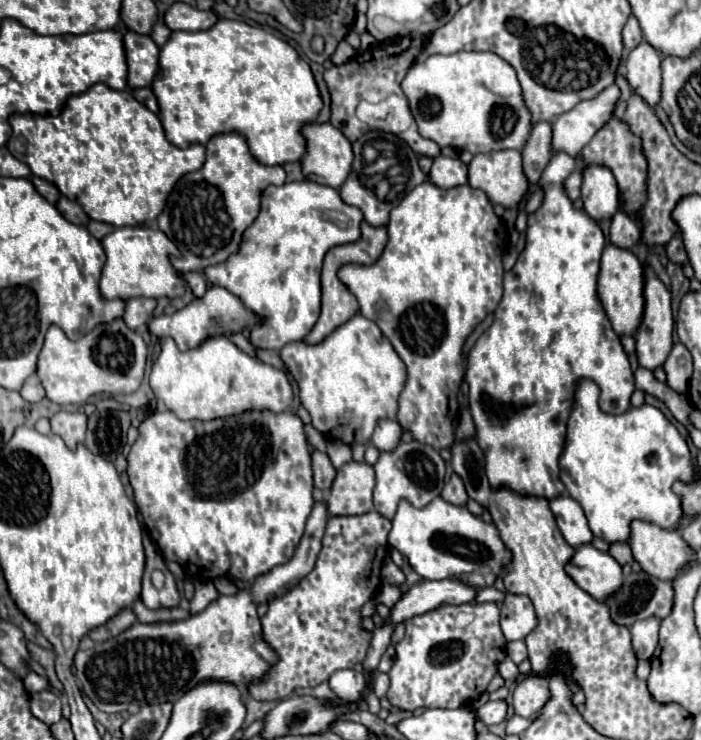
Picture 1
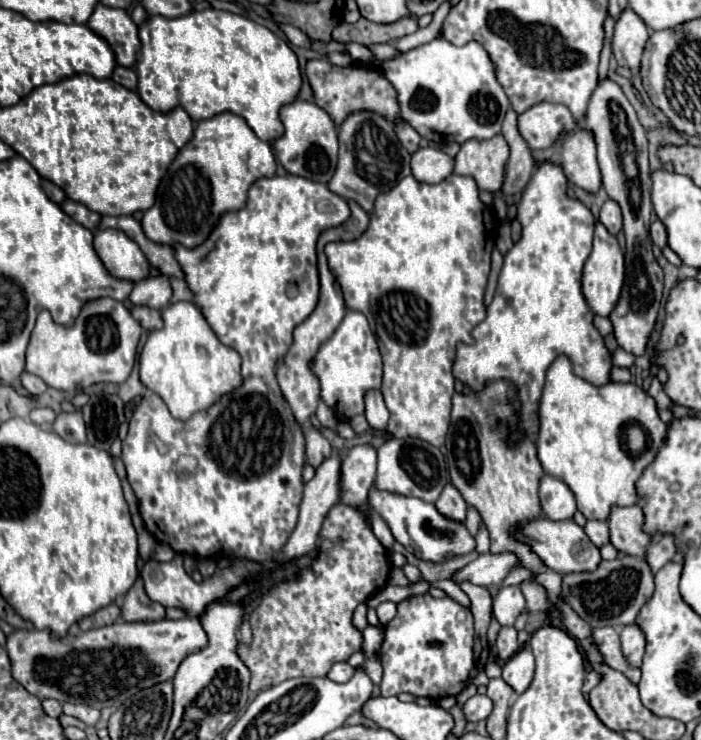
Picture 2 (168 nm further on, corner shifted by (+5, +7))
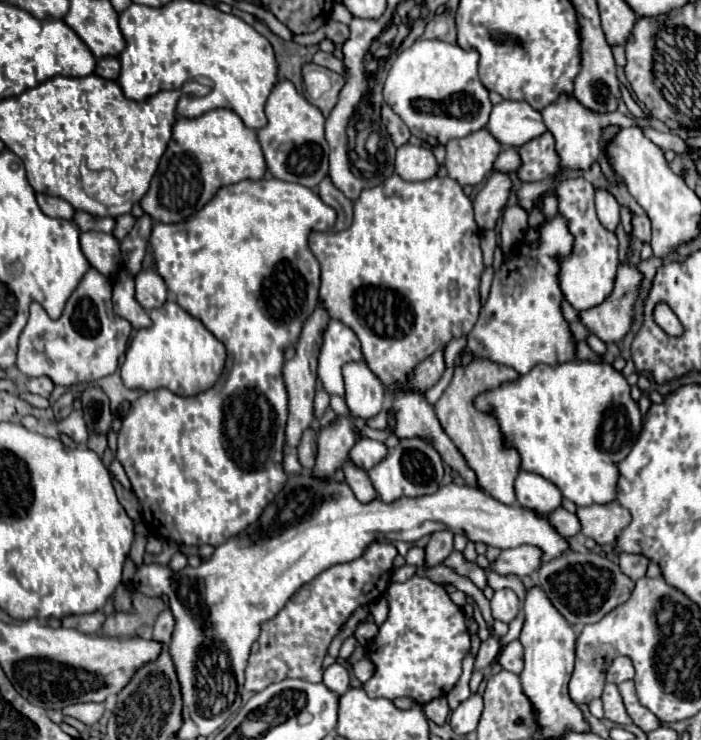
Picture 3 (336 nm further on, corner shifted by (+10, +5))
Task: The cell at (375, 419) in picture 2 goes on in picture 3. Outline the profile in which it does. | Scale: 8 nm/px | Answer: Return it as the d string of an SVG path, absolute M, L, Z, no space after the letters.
M364 360L342 366L342 376L346 390L344 400L352 416L368 420L384 408L384 386Z

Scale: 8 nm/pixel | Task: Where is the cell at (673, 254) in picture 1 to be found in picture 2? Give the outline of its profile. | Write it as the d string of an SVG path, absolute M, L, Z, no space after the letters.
M655 220L651 224L651 238L653 238L653 244L659 246L659 248L665 248L667 246L667 230L663 228L663 222L661 220Z

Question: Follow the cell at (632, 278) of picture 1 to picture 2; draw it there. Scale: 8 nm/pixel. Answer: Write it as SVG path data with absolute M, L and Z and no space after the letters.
M601 222L595 224L595 238L593 238L593 252L589 254L585 268L583 268L583 296L589 304L589 308L597 316L609 316L611 308L619 302L619 292L623 288L623 250L619 248L619 242L615 236L603 228Z

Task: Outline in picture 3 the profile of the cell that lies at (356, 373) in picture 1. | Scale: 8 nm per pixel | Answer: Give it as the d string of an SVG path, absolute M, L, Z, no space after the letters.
M330 320L318 356L318 378L322 378L324 390L328 394L344 396L342 366L358 360L362 360L362 350L356 334L342 322Z

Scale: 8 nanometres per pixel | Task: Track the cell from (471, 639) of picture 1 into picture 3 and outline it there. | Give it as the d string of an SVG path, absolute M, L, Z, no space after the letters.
M412 576L406 582L392 582L386 590L388 618L380 626L376 638L368 644L368 658L374 662L376 672L364 684L370 698L412 698L418 704L426 704L438 696L448 694L462 674L462 660L470 650L470 634L464 622L464 612L456 606L442 584L434 584L424 576Z

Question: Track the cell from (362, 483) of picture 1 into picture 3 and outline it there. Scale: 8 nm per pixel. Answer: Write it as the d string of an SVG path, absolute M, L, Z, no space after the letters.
M360 438L354 448L350 450L350 460L360 466L360 468L366 468L370 470L372 466L376 466L382 458L386 458L388 454L388 448L384 442L378 442L378 440L370 440L370 438Z

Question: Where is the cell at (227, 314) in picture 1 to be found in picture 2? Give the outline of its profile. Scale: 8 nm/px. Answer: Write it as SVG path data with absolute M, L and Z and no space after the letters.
M133 306L131 314L135 316L135 320L139 320L139 324L145 330L159 330L163 326L163 318L159 310L151 310L147 306Z

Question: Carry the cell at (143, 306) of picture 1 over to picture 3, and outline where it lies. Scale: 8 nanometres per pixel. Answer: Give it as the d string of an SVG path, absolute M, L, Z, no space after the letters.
M142 270L136 274L136 300L146 308L158 308L168 300L168 288L158 272Z

